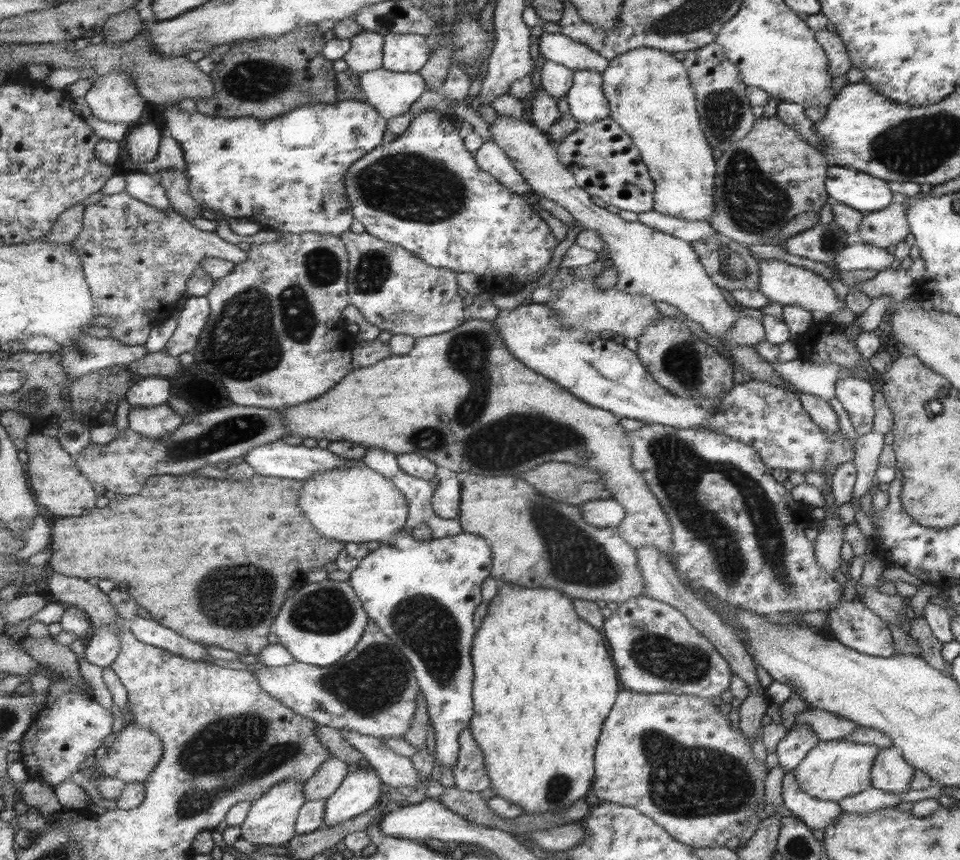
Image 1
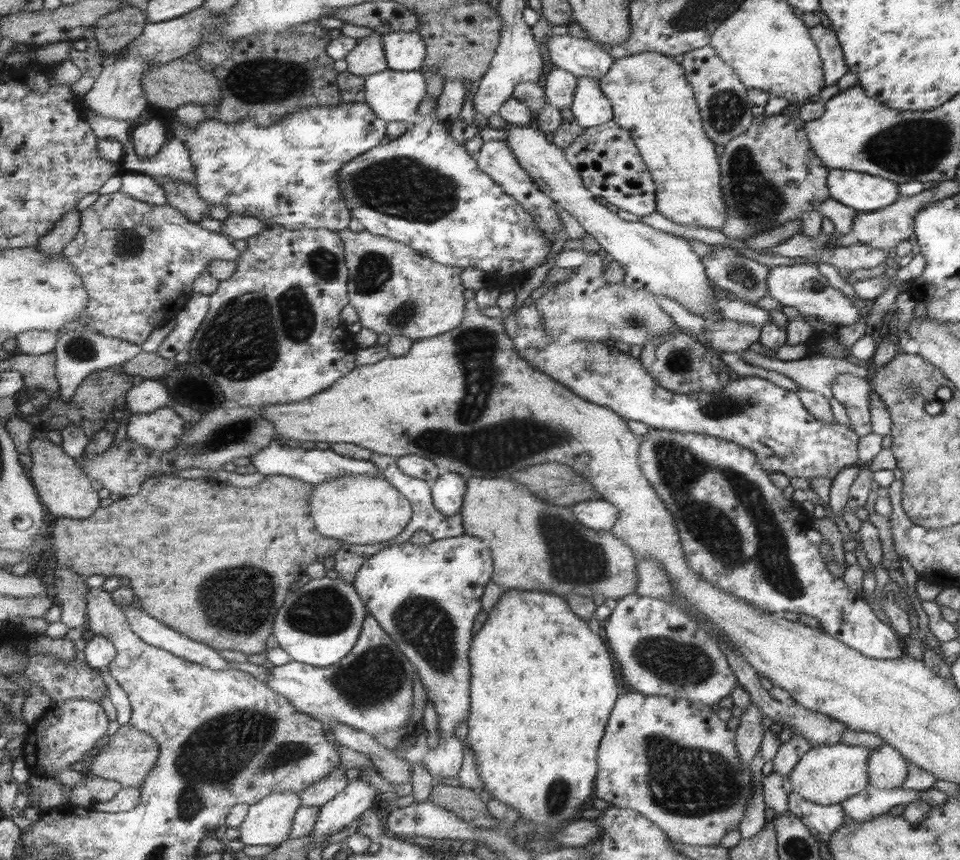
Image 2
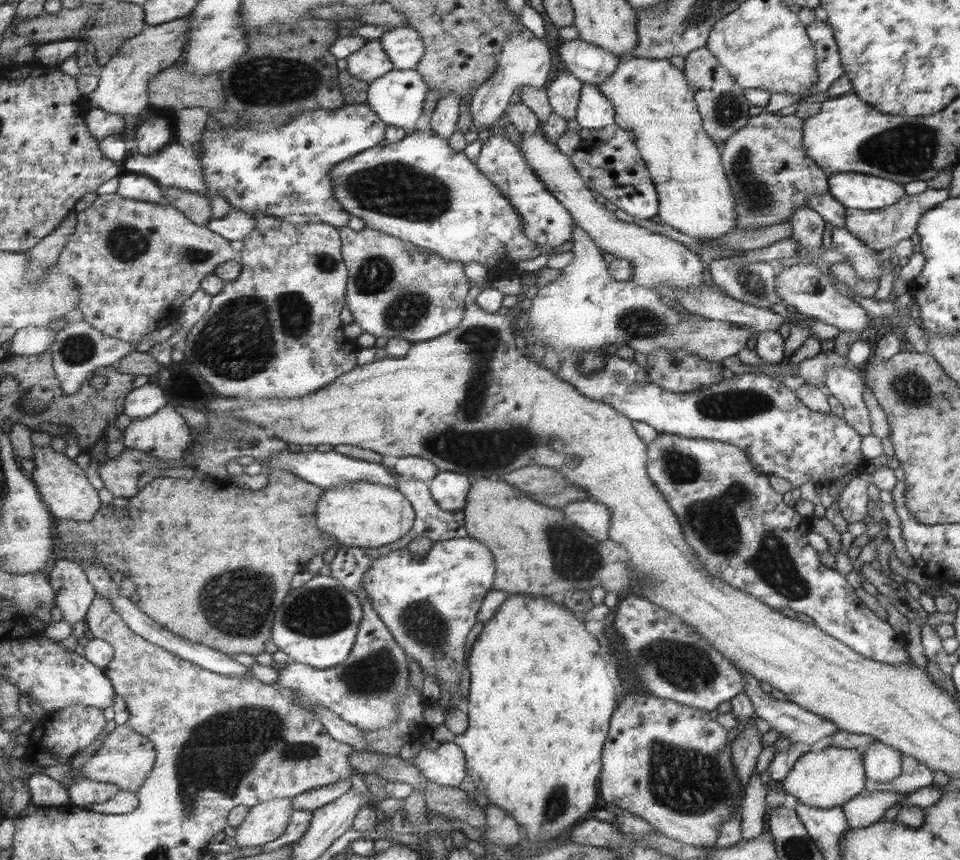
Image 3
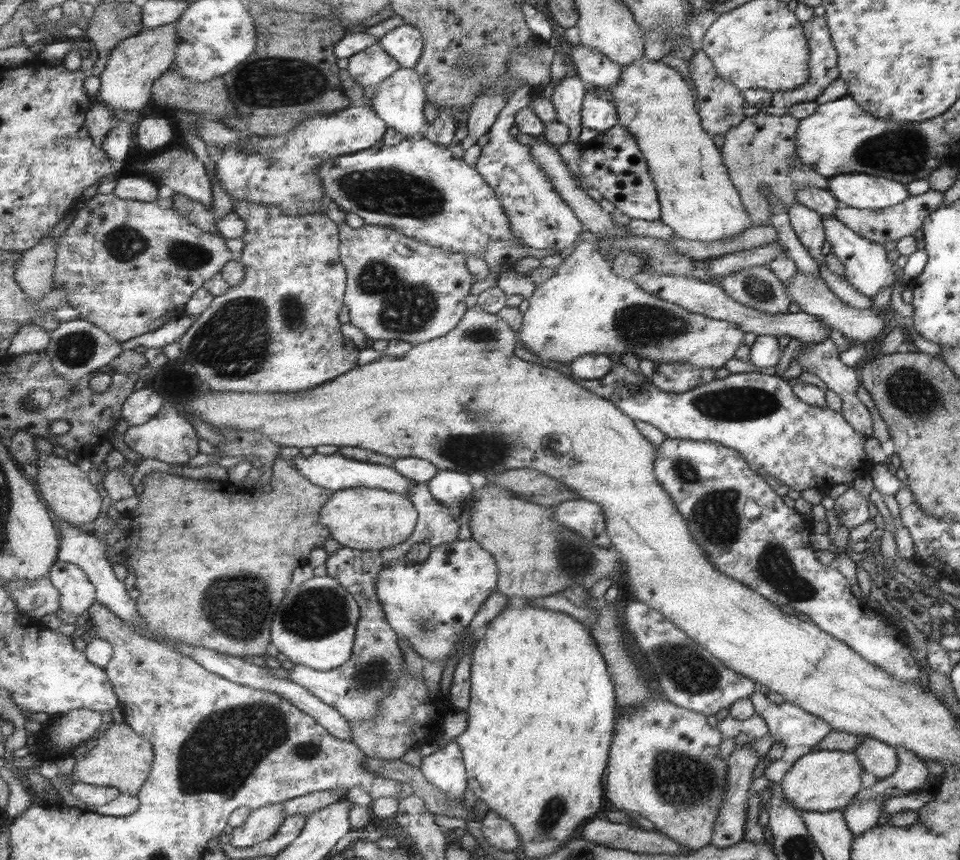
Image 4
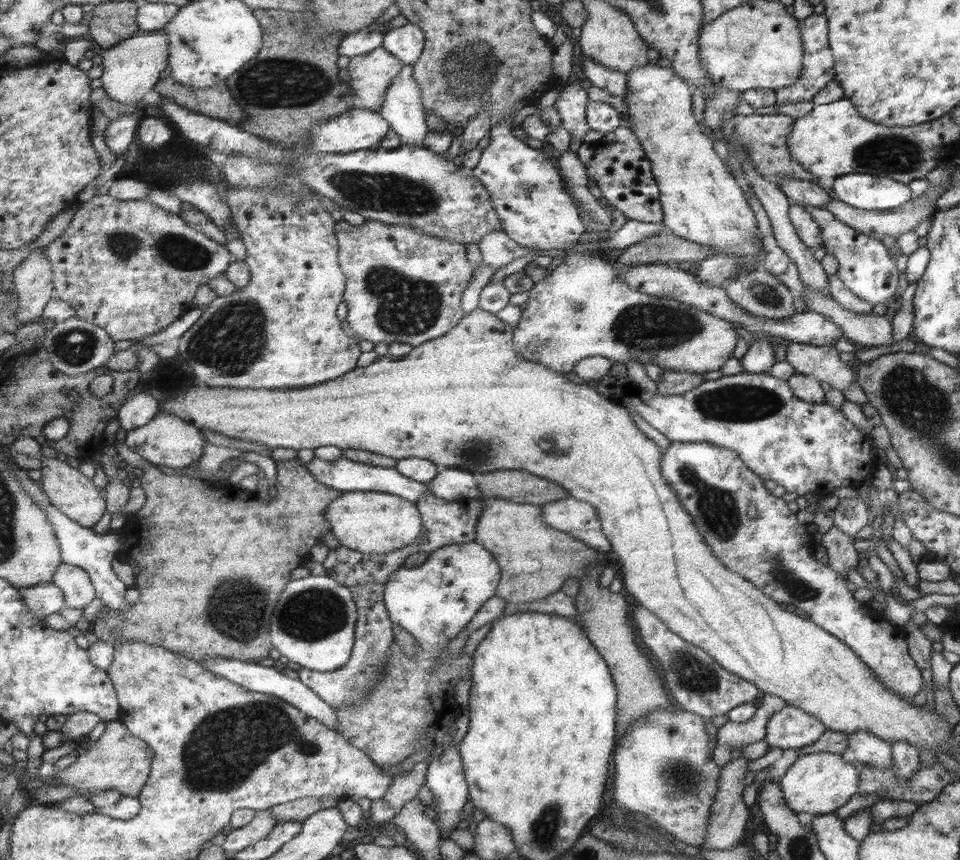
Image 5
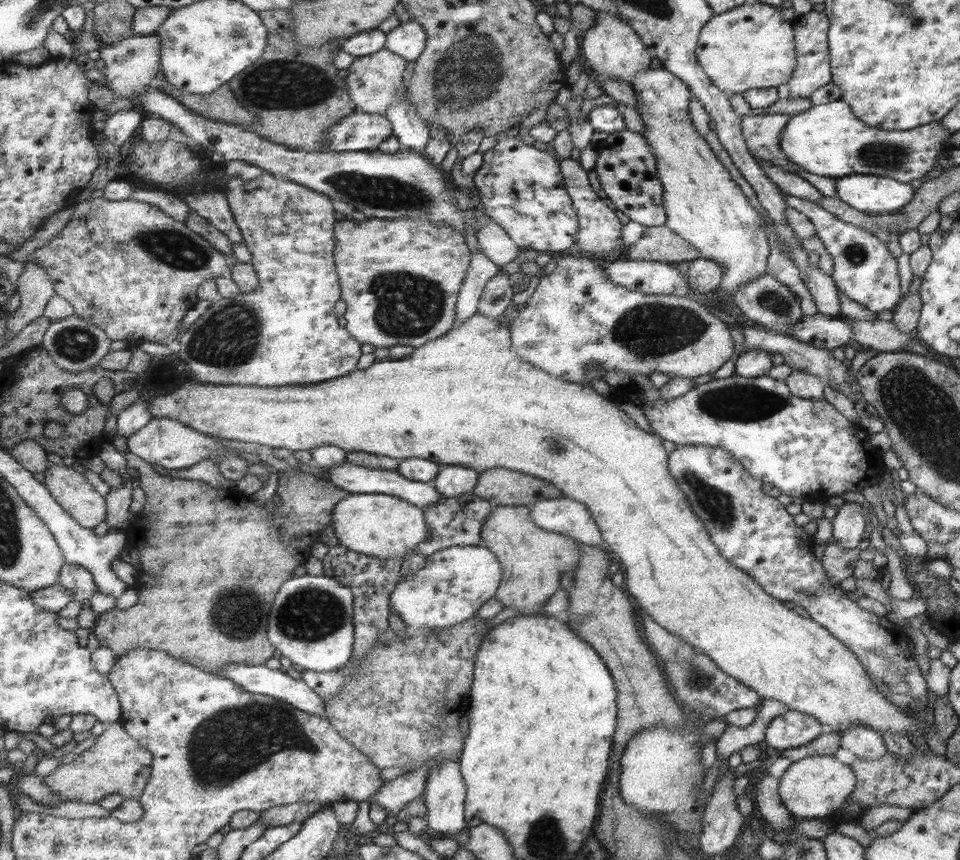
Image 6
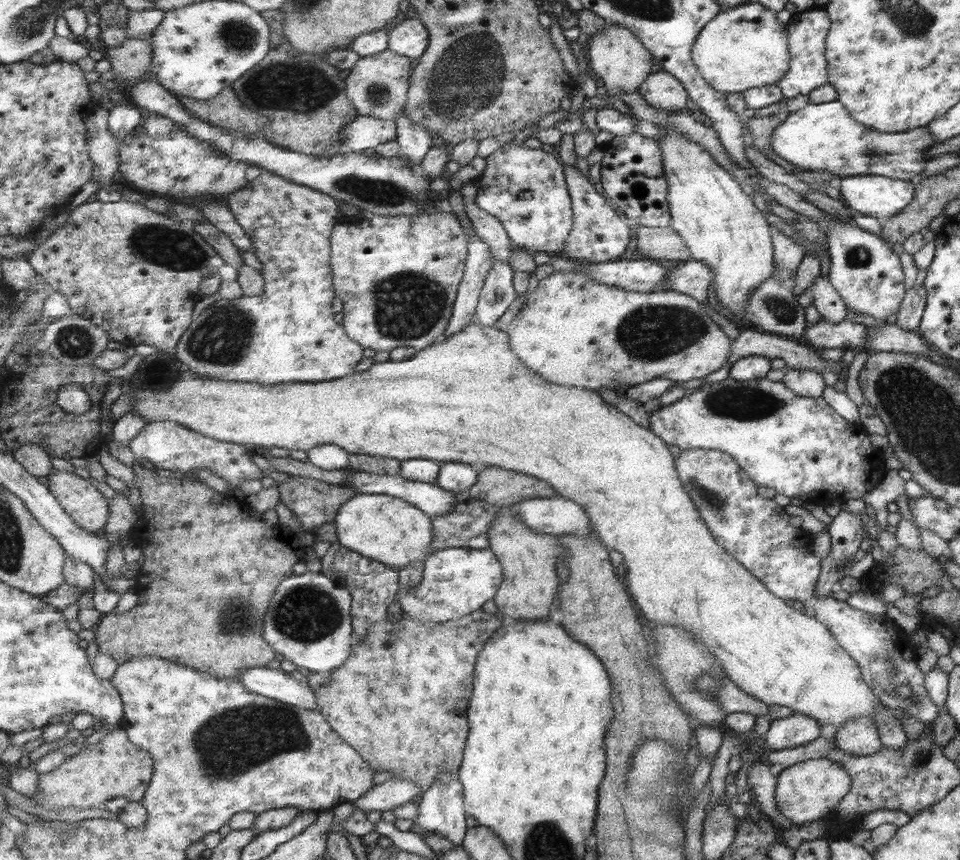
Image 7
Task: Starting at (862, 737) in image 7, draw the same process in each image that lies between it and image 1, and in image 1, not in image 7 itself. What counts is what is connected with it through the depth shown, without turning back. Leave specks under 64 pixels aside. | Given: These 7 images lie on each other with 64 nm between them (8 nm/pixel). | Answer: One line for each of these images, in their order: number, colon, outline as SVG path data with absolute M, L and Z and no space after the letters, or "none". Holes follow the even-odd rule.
1: M889 746L885 750L879 750L873 762L873 770L871 770L873 784L871 786L881 792L901 794L911 788L913 776L915 776L915 770L909 764L905 764L903 756L893 752L893 748Z
2: M879 746L869 752L869 782L875 788L901 788L907 778L907 760L893 746Z
3: M875 740L861 756L865 762L865 776L871 778L873 784L891 782L901 774L901 752L887 744Z
4: M863 738L859 746L853 750L857 762L861 768L869 774L873 774L879 782L887 780L895 770L897 770L897 754L893 746L873 740L873 738Z
5: M853 732L849 736L847 750L855 756L855 766L869 766L875 770L889 770L893 764L891 742L885 742L869 732Z
6: M853 726L845 732L839 732L839 736L841 736L841 748L853 752L857 760L871 762L887 754L883 734L879 734L869 726Z

